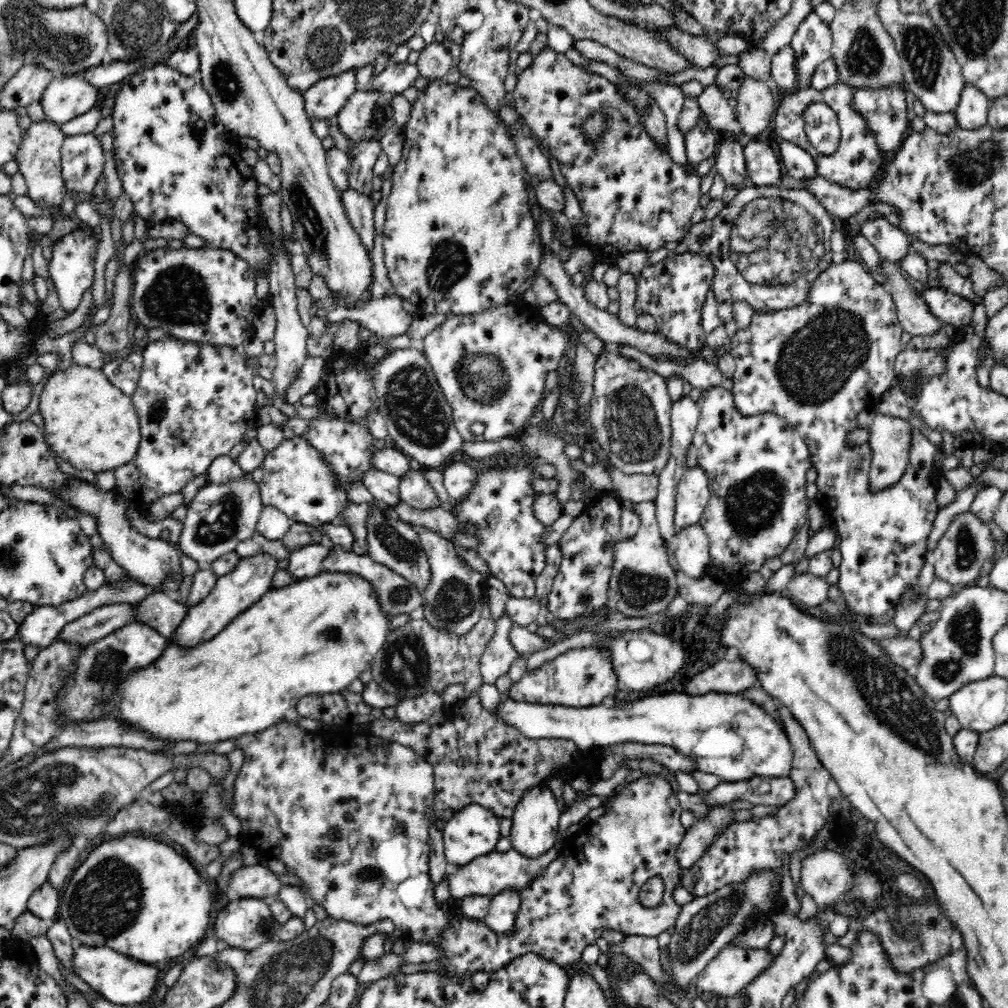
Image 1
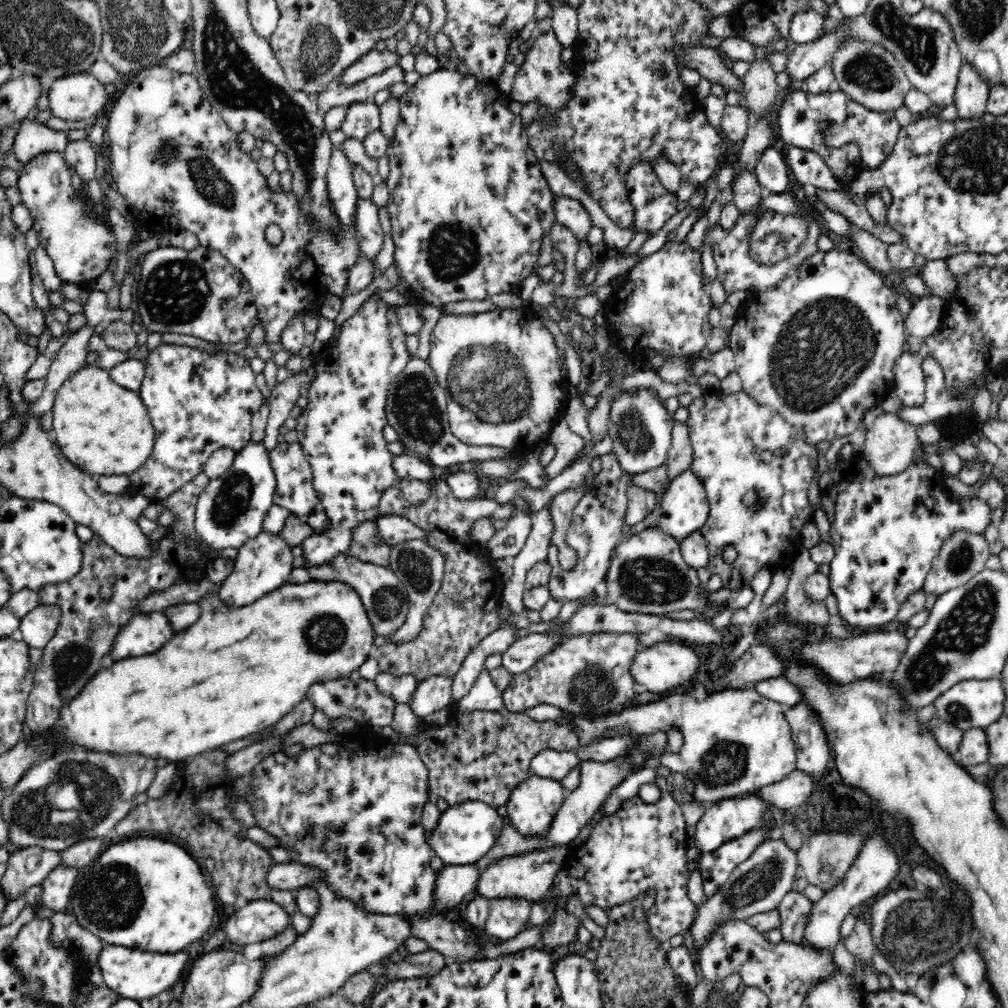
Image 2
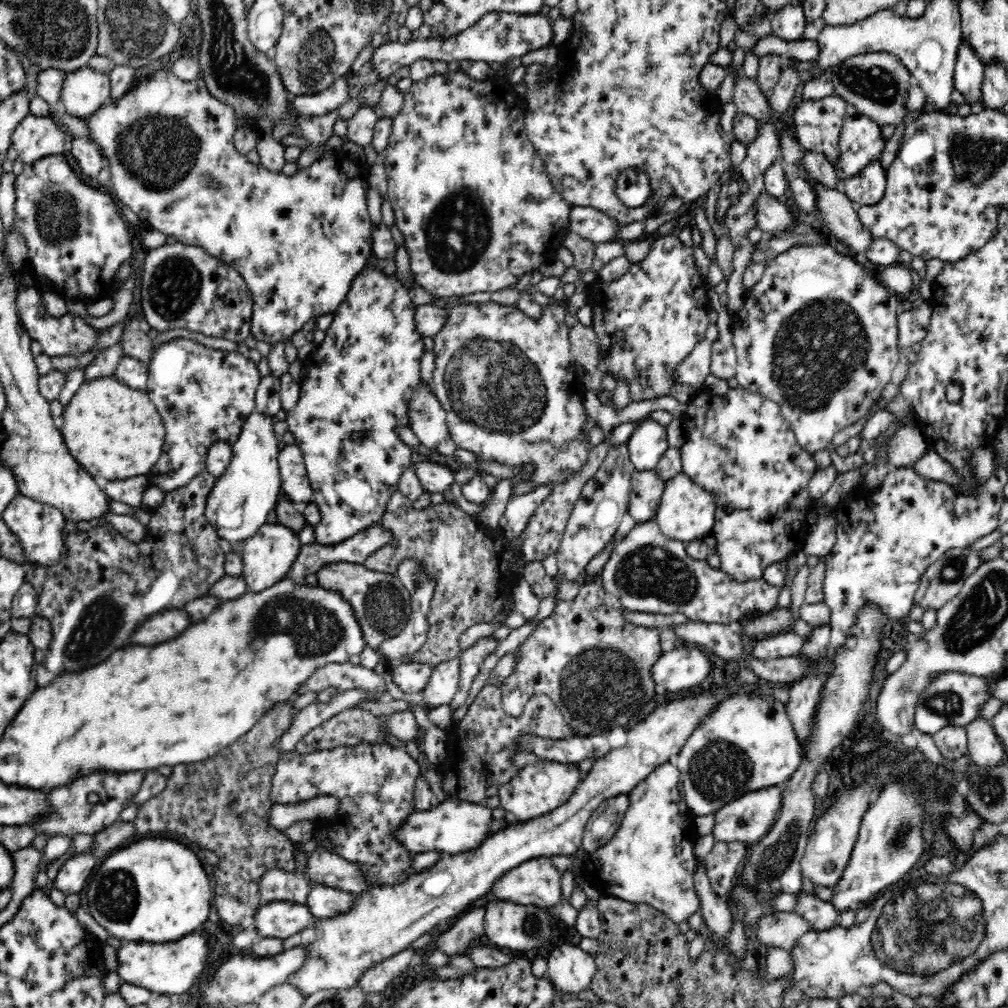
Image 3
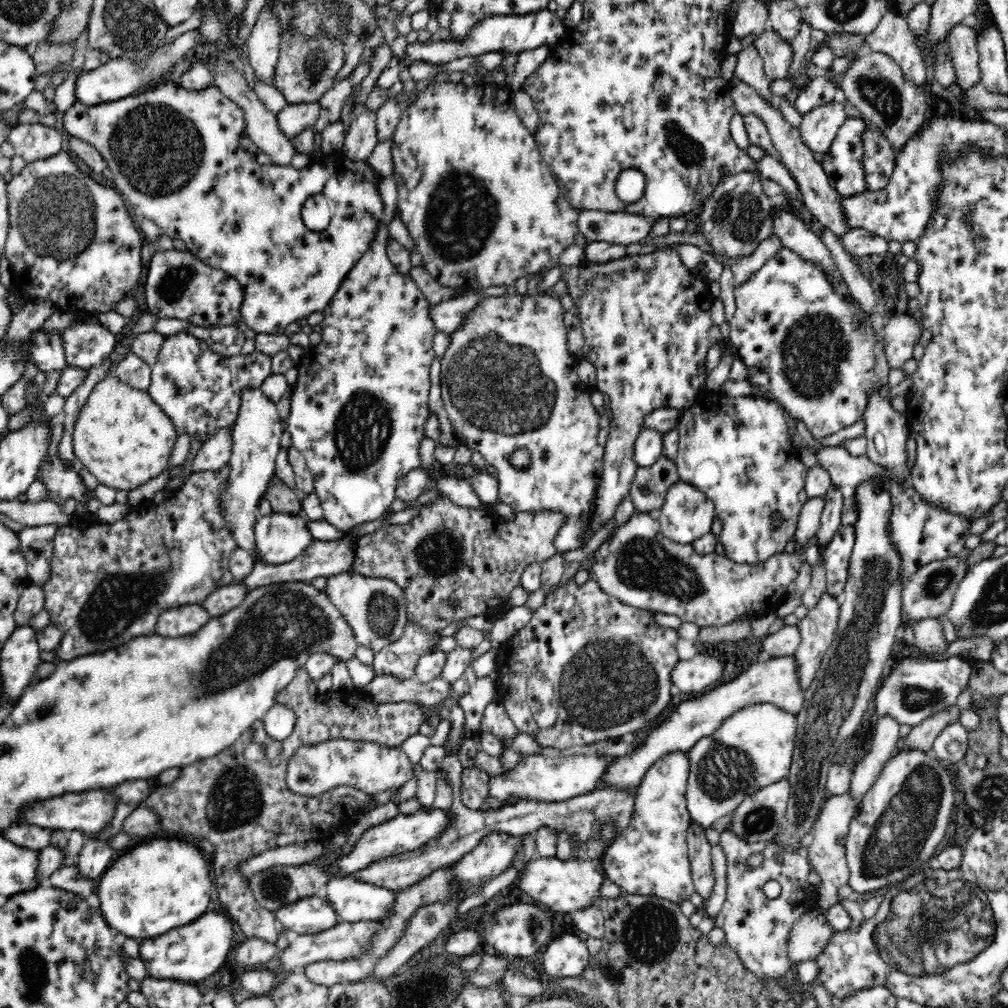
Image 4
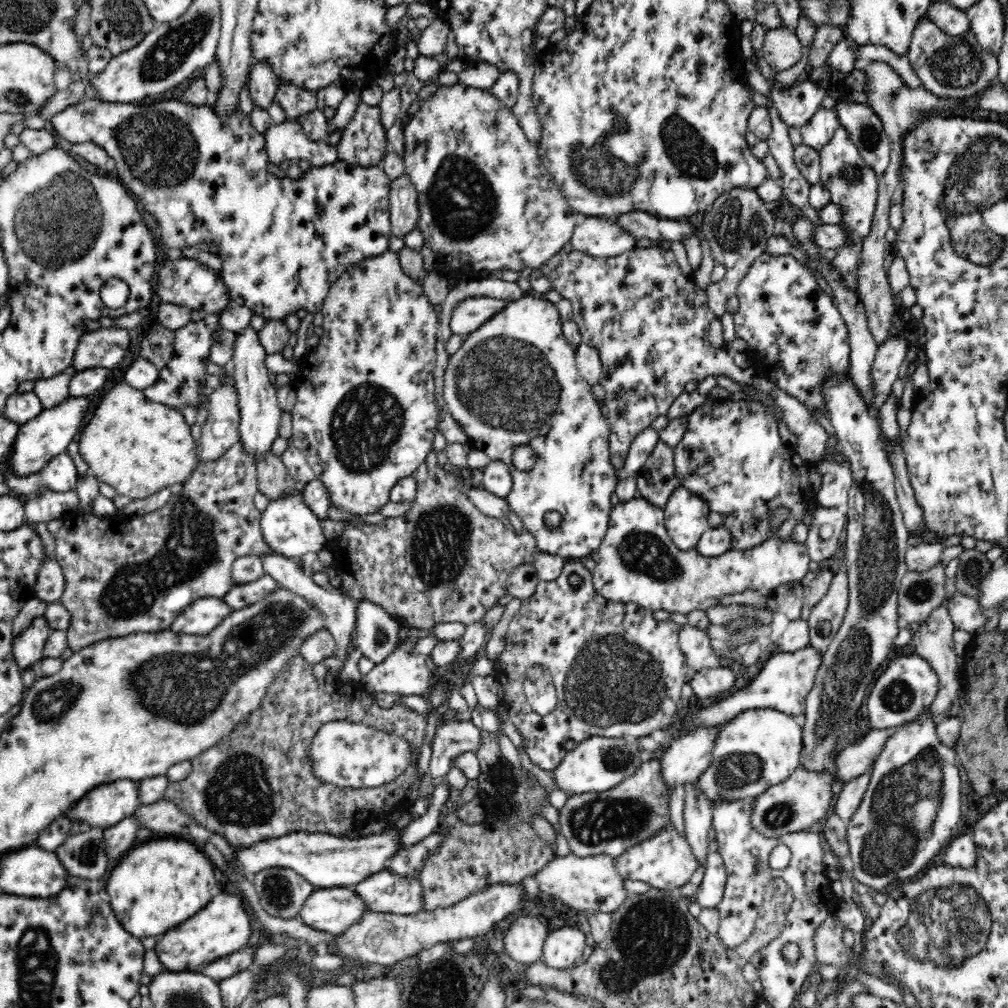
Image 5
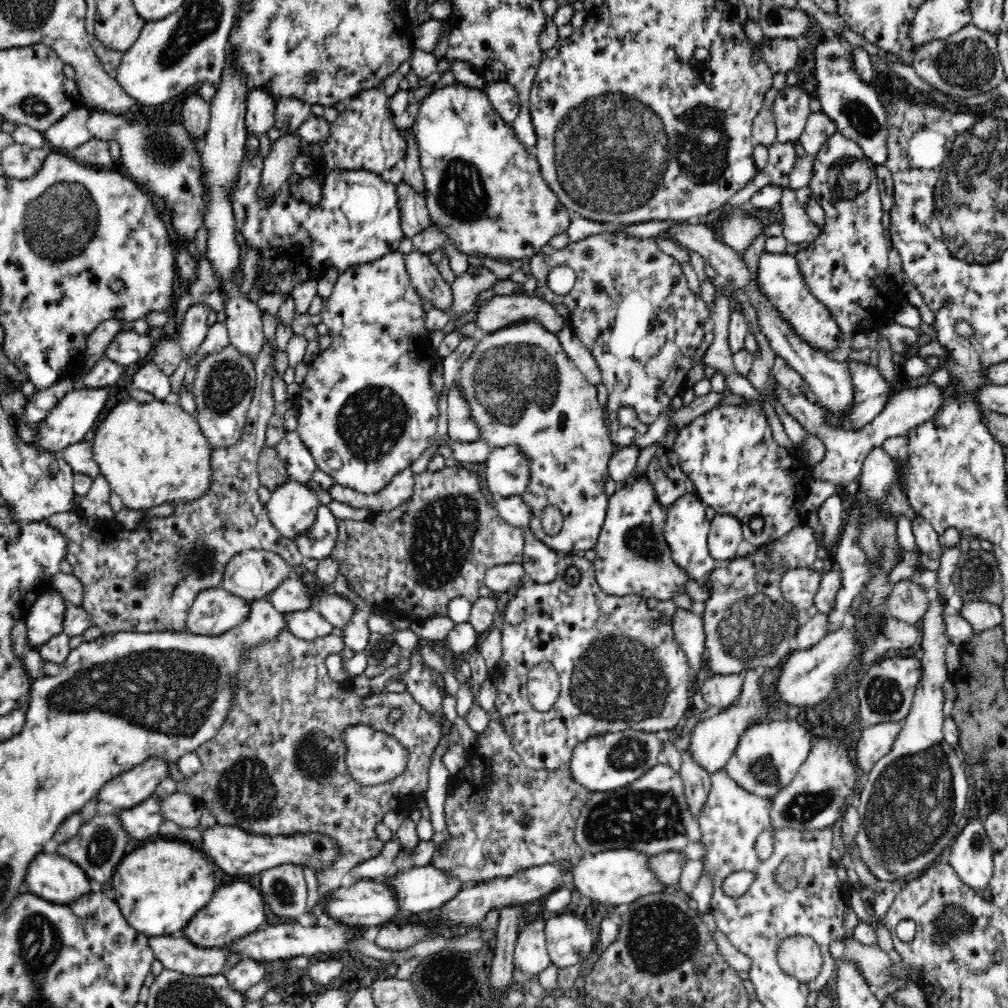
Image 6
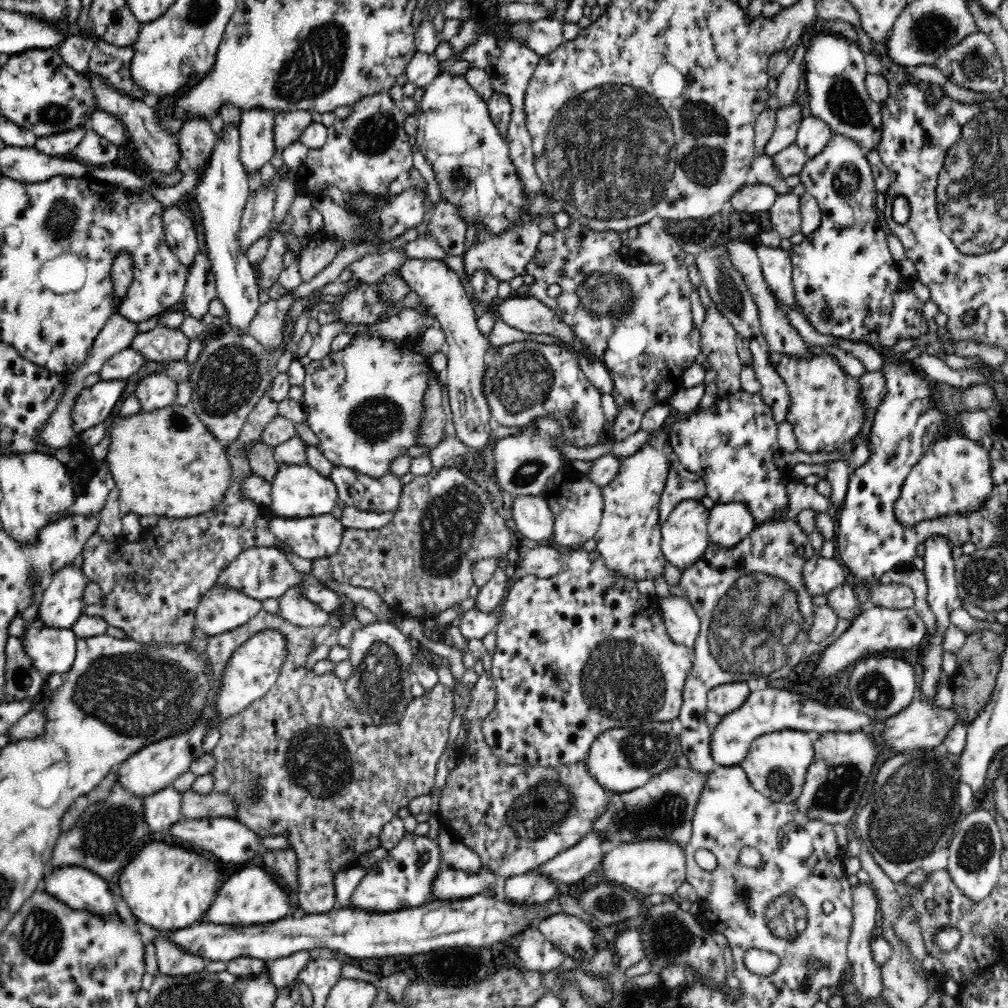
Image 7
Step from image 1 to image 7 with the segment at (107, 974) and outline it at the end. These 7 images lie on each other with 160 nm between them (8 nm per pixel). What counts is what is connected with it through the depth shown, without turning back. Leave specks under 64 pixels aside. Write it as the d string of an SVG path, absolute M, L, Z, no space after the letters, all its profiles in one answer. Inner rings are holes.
M260 862L247 865L238 872L230 872L228 880L222 880L206 914L206 923L248 927L257 924L276 923L288 916L290 900L288 893Z

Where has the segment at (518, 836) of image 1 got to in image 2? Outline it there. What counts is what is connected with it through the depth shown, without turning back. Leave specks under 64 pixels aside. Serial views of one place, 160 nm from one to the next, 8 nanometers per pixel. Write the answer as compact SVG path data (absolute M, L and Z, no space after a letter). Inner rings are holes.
M532 774L524 782L512 789L508 802L505 804L508 811L509 824L514 831L518 831L527 840L544 840L548 836L552 821L560 810L567 795L561 781L540 775Z

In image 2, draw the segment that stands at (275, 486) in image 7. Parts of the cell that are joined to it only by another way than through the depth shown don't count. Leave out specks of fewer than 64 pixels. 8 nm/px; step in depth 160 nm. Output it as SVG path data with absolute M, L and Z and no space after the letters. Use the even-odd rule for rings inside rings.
M262 531L256 538L247 540L239 549L235 558L233 572L219 585L218 599L228 607L241 607L256 602L261 596L276 590L288 580L288 574L294 567L291 546L280 537Z

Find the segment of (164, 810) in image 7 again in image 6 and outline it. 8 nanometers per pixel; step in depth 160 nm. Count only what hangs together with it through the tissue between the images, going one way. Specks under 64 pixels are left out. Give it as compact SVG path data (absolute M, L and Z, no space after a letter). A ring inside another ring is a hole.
M150 797L131 809L122 810L118 813L118 821L129 840L143 843L148 837L158 833L158 826L162 824L160 799Z

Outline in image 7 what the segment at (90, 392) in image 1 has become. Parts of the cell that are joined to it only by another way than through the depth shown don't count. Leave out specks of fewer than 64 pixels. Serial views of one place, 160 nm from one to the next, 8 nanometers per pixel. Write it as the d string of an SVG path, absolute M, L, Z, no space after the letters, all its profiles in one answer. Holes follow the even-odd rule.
M174 403L162 409L142 410L130 416L118 414L108 432L110 443L103 462L112 473L125 512L134 512L139 516L154 514L159 517L186 518L212 511L224 499L232 474L226 447L222 447L199 420L191 404L180 406Z

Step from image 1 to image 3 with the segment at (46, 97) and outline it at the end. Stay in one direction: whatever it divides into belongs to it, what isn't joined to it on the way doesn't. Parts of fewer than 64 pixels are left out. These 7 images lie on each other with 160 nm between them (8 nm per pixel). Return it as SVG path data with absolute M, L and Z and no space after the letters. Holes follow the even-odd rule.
M90 67L70 71L62 82L60 100L69 115L88 118L111 103L110 79Z

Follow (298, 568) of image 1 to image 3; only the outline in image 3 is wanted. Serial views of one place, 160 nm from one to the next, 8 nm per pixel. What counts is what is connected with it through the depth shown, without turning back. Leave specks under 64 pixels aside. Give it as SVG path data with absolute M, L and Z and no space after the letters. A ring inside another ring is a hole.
M365 266L352 281L348 294L342 301L342 304L333 313L333 321L330 327L325 330L325 339L323 343L313 350L309 357L303 362L305 380L302 387L299 388L299 400L294 410L287 412L289 431L294 434L295 445L302 451L303 462L306 468L306 476L311 482L313 490L313 503L318 506L321 514L321 521L314 527L314 543L322 547L332 547L335 544L343 543L351 536L358 534L365 528L380 523L382 514L386 509L388 500L394 492L399 491L399 480L405 469L411 466L416 455L411 446L406 445L397 435L396 428L404 426L408 428L409 417L406 412L409 410L407 403L415 396L415 387L421 380L421 359L425 349L422 343L423 336L416 331L414 323L415 306L412 303L412 296L404 289L404 285L394 279L392 275L386 275Z

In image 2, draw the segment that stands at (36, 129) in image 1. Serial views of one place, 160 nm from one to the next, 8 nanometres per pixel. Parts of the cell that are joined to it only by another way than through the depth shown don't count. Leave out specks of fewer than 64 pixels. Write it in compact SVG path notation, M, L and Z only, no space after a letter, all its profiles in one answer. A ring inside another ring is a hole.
M44 150L36 154L24 165L22 173L17 178L17 186L21 192L21 202L23 202L32 213L34 230L38 231L41 238L41 245L52 258L56 274L60 282L69 285L88 284L93 278L98 278L108 268L110 258L116 254L116 240L112 230L96 220L90 204L80 193L76 195L72 189L72 174L66 165L63 153L59 150Z

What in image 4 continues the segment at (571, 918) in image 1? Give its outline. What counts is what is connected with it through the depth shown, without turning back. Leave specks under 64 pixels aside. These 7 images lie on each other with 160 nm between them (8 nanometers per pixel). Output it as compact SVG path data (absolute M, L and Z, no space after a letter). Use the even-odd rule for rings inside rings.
M671 752L657 760L646 772L641 783L634 790L634 806L628 826L598 859L602 862L605 879L620 887L623 894L657 896L677 906L690 900L694 894L694 884L689 864L688 827L693 820L687 809L686 784L688 780L688 753Z

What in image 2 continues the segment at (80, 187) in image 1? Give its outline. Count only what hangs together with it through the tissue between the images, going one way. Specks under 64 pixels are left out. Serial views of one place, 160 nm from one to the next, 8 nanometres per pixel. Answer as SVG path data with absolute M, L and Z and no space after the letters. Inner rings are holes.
M88 139L70 140L62 153L66 165L74 169L84 185L94 180L97 153Z

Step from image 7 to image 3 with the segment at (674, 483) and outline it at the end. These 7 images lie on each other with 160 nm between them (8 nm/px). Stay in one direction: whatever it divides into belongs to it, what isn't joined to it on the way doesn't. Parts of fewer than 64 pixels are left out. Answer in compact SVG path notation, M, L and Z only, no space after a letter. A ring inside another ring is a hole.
M654 469L634 471L631 476L631 494L627 513L636 524L650 521L659 508L665 482L660 480Z

